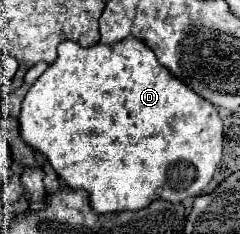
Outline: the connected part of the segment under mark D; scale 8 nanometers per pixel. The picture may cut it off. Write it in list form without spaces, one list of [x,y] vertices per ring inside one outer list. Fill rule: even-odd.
[[[129,35],[113,45],[97,43],[97,45],[87,47],[87,49],[75,41],[65,41],[63,45],[59,45],[57,51],[59,51],[59,57],[55,59],[55,63],[51,63],[45,69],[45,73],[27,91],[25,101],[23,101],[23,109],[19,115],[19,123],[21,123],[23,141],[29,143],[35,151],[41,151],[49,159],[49,163],[53,165],[53,169],[57,171],[57,175],[61,177],[61,181],[67,187],[85,189],[89,193],[91,207],[97,213],[113,213],[113,211],[139,211],[155,199],[181,203],[187,197],[199,195],[209,185],[209,181],[213,179],[213,173],[223,157],[223,123],[221,123],[221,117],[217,113],[217,107],[211,101],[199,97],[193,89],[189,89],[183,81],[179,81],[169,69],[165,69],[157,61],[155,53],[139,37]]]

